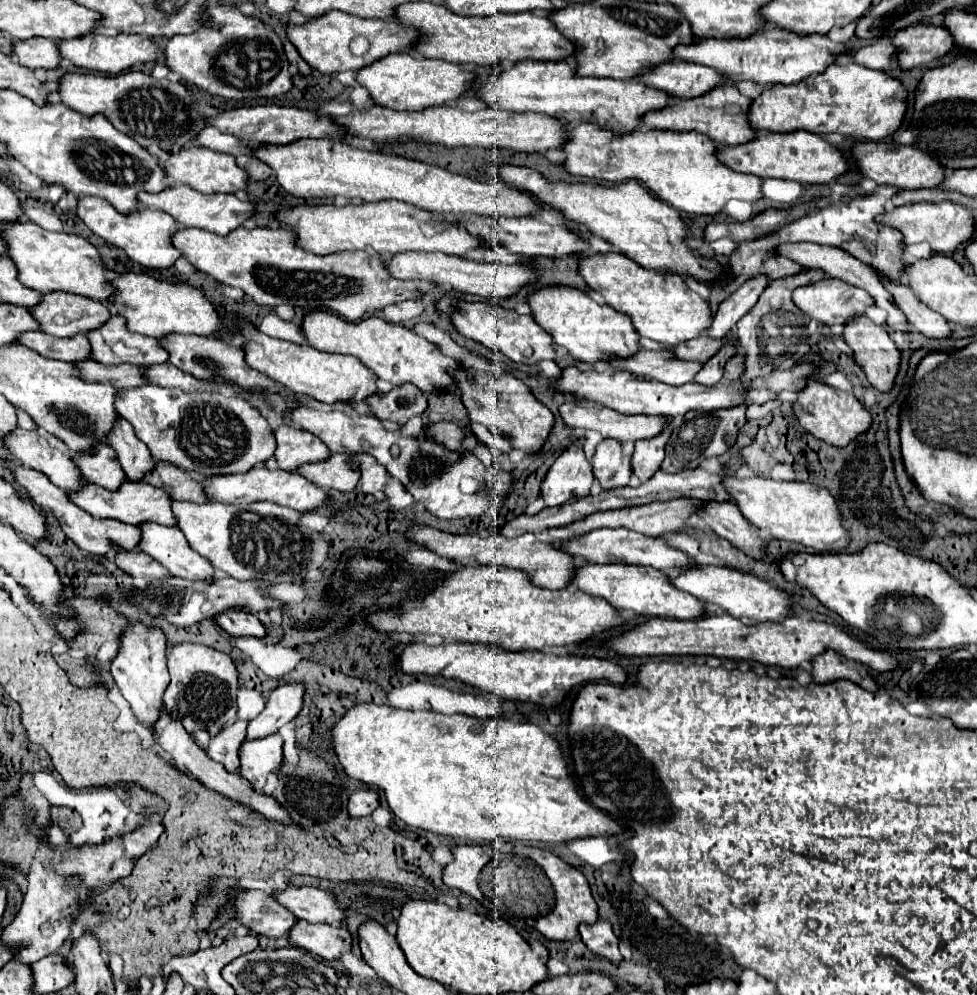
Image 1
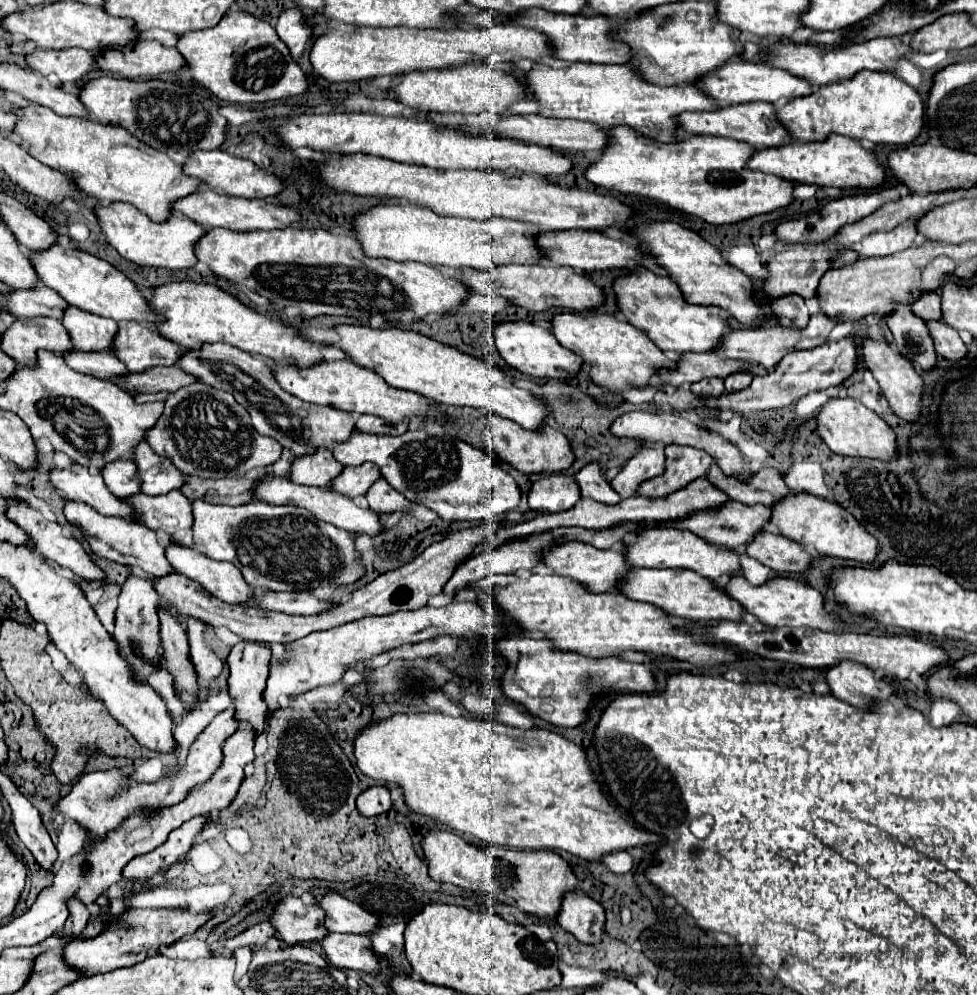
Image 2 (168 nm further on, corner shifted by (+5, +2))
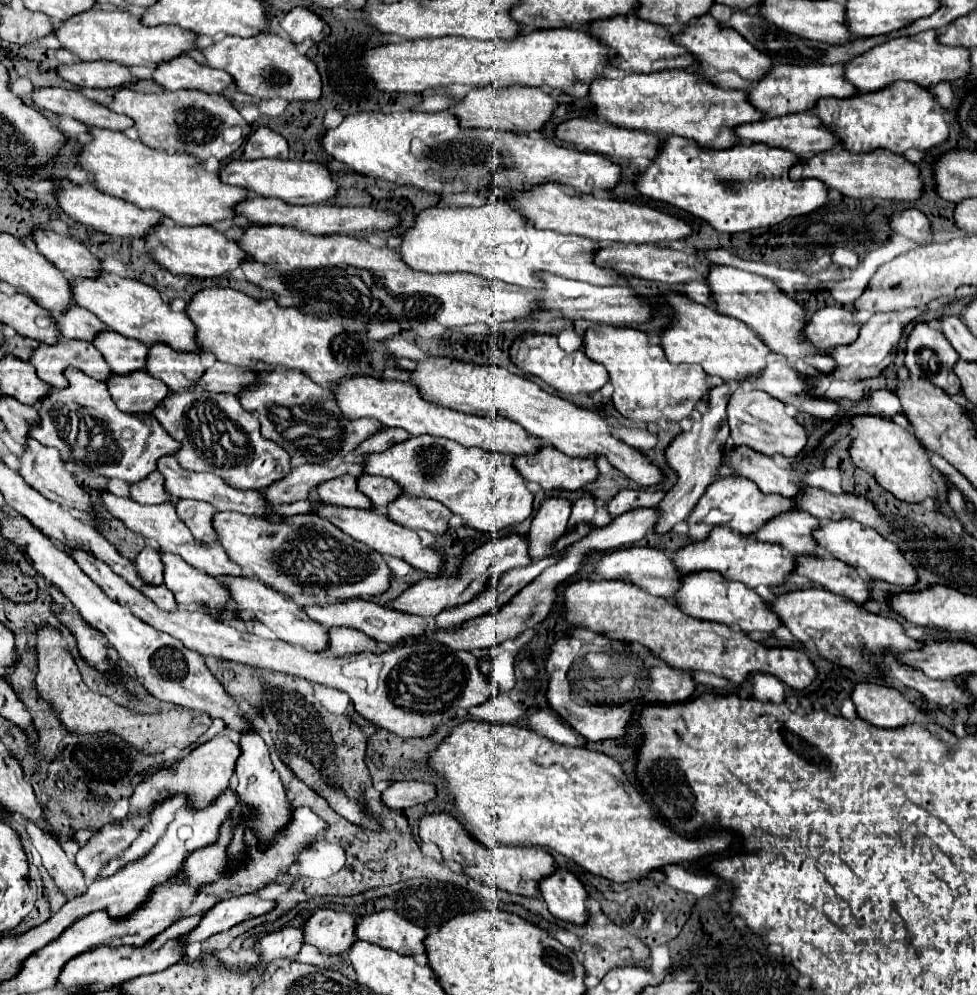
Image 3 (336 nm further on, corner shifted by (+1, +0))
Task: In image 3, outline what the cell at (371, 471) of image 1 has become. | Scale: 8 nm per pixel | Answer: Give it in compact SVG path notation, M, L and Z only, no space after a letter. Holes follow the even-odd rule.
M401 494L387 506L387 518L397 524L405 524L413 530L427 530L431 534L443 534L449 524L451 512L431 498L409 498Z

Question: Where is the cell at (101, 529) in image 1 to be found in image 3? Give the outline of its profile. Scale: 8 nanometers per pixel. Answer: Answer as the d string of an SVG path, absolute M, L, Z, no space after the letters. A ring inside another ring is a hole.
M161 552L161 562L163 584L175 594L175 600L179 604L207 604L211 610L231 606L231 610L239 610L233 602L229 604L229 592L217 578L211 578L209 574L203 574L203 570L187 566L183 558L171 552Z

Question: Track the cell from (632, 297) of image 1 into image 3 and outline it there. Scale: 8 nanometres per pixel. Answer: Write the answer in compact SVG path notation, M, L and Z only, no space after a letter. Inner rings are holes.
M669 292L663 296L663 300L667 308L673 312L671 324L659 332L661 348L665 350L669 362L699 364L707 374L719 376L725 382L733 382L733 380L741 382L743 378L755 376L757 372L763 370L769 348L743 322L719 314L707 308L705 304L699 304L683 294Z

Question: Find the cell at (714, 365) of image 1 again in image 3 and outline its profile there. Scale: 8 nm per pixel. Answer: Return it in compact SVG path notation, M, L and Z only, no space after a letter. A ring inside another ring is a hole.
M723 383L715 386L707 396L707 410L701 414L699 420L691 420L693 426L687 432L677 434L665 448L665 460L667 466L675 472L677 482L669 490L669 494L659 502L659 510L663 518L657 522L657 532L665 534L669 532L677 522L685 520L687 514L695 508L695 502L705 492L705 488L715 480L715 474L721 466L721 444L729 438L729 424L727 424L727 403L729 384Z

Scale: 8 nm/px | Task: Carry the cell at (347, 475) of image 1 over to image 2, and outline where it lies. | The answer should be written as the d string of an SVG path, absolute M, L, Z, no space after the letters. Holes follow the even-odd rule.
M361 464L357 468L345 468L331 484L331 488L343 496L357 498L365 496L367 490L375 480L379 480L381 472L375 468L375 464Z

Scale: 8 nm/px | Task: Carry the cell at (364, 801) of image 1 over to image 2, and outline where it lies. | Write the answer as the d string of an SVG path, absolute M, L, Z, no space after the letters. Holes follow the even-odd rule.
M371 786L357 798L357 808L363 816L379 816L391 808L391 792L387 786Z

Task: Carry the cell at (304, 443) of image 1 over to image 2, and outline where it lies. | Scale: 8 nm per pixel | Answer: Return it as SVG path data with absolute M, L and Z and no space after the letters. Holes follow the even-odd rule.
M319 448L313 456L301 456L293 458L289 480L303 486L315 486L315 488L327 488L331 490L331 482L343 466L333 458L329 448Z

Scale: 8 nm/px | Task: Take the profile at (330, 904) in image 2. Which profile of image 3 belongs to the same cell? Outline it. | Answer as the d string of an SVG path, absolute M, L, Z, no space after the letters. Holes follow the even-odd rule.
M381 910L375 914L367 914L357 918L355 922L355 938L365 940L371 944L377 944L381 948L389 948L397 954L421 954L423 950L423 940L427 932L393 910Z

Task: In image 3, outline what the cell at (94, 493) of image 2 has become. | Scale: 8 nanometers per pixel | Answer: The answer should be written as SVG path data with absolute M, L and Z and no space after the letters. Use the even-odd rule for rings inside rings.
M107 490L99 492L99 500L101 504L107 508L109 514L113 514L115 518L119 518L129 530L133 532L139 532L141 536L145 536L149 542L155 542L159 544L159 548L163 552L171 552L171 554L179 554L187 564L199 568L199 570L205 570L207 574L211 576L221 576L221 574L231 574L231 576L245 576L247 572L237 566L235 562L231 562L225 554L225 550L217 544L217 542L199 542L197 538L193 538L193 534L187 530L187 526L177 518L175 514L175 506L167 500L163 504L157 504L157 506L143 506L143 504L137 504L129 498L123 498L123 496L115 496Z

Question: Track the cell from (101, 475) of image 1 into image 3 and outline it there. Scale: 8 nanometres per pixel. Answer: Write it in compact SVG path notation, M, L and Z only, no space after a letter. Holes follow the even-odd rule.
M151 472L147 478L129 484L129 496L131 500L139 504L159 504L173 498L163 490L163 476L159 472Z

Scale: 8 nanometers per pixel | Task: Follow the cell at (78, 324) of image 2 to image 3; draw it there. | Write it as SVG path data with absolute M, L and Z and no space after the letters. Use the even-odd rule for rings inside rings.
M101 330L93 338L93 346L103 354L115 374L135 372L145 368L147 346L139 340L121 336L113 330Z

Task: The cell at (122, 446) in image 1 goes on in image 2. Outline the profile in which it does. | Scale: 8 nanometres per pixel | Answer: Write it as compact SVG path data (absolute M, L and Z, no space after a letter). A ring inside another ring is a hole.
M147 442L135 448L135 464L139 466L139 478L143 480L141 488L149 496L181 490L181 486L187 484L187 476L177 470L169 458L155 454Z

